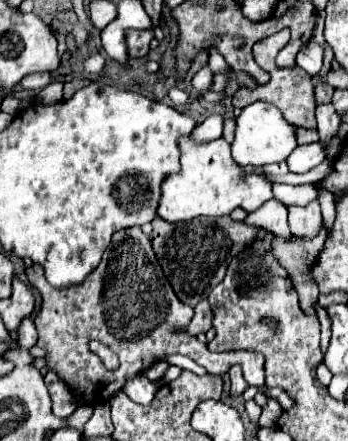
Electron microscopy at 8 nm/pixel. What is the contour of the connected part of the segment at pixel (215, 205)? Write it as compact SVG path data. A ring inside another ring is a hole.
M183 136L179 148L181 148L181 172L169 176L161 186L163 194L157 214L163 220L181 222L197 216L217 218L223 214L231 214L235 206L253 212L259 208L259 204L273 198L271 180L267 180L261 172L245 174L231 158L231 146L223 138L205 144L193 144L189 136Z

